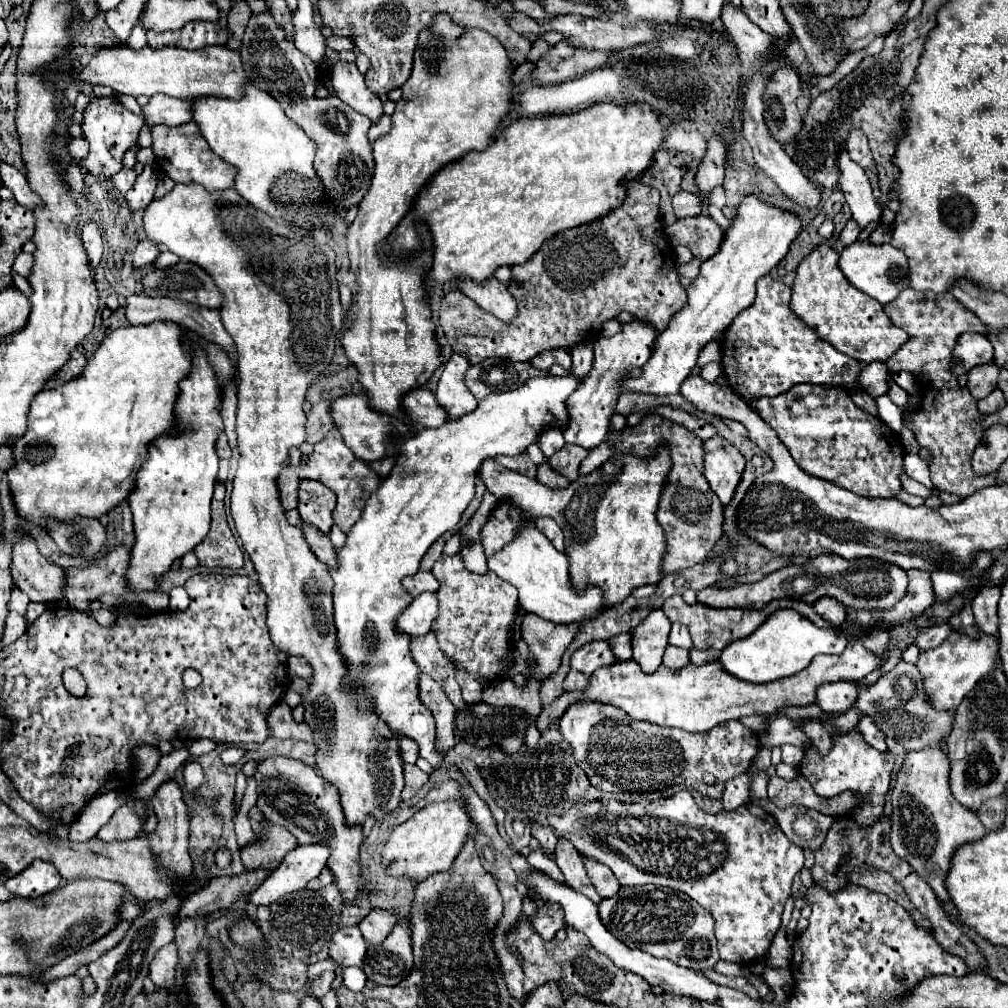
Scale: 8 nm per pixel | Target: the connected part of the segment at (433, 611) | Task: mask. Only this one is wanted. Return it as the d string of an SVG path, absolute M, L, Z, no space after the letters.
M421 593L413 599L413 603L395 619L395 631L399 635L419 637L431 631L431 623L435 621L439 611L435 593Z

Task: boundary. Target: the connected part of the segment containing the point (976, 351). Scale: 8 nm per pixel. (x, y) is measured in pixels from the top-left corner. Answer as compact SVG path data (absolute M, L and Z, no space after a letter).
M961 333L961 337L955 343L953 357L951 357L951 373L957 377L967 375L973 367L991 363L993 361L993 347L989 339L981 333Z

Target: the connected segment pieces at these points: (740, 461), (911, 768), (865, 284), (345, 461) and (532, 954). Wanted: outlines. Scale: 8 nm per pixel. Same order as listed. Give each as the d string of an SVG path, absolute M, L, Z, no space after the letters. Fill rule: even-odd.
M715 435L703 443L705 461L703 473L711 489L717 493L721 503L727 507L745 471L745 457L735 445L731 445L721 435Z
M935 745L921 751L907 751L905 761L895 777L891 789L891 847L903 857L923 881L931 885L941 901L949 901L945 891L945 877L949 861L957 847L979 841L987 829L979 821L979 815L953 801L949 789L949 757L945 745Z
M855 241L847 245L839 257L839 269L843 275L849 279L853 287L863 291L865 295L877 299L881 305L891 303L903 289L909 287L909 265L905 253L895 249L889 243L883 245L873 245L871 241ZM847 253L847 257L845 257Z
M331 429L317 445L315 445L315 451L307 457L305 463L297 461L295 463L295 469L297 469L297 475L301 479L315 479L315 481L321 481L323 485L327 485L329 489L335 491L337 495L337 507L335 507L335 513L333 513L333 519L335 523L341 527L343 533L347 533L355 521L361 517L361 511L369 499L369 495L379 487L381 479L371 470L368 463L359 461L351 451L349 447L343 443L341 435L337 429Z
M523 917L523 919L515 925L515 929L507 933L507 939L509 939L509 943L511 943L511 949L521 957L521 963L523 963L523 971L525 971L523 991L525 991L525 995L533 993L533 989L537 989L537 987L541 987L541 985L545 985L545 983L557 983L559 989L563 991L563 997L565 997L565 999L569 999L573 993L581 993L581 995L585 995L585 997L589 997L589 999L593 999L593 1001L597 1001L597 1003L611 1003L611 1005L615 1005L615 1007L617 1007L617 1005L633 1005L633 1001L637 1001L637 997L649 997L649 989L651 989L649 983L641 981L641 977L637 977L635 973L627 973L625 969L615 967L615 965L609 961L609 957L597 953L597 951L589 945L589 939L587 939L583 933L575 931L573 927L567 927L567 937L565 937L563 941L553 939L553 941L547 943L547 941L543 941L543 939L533 931L529 917Z

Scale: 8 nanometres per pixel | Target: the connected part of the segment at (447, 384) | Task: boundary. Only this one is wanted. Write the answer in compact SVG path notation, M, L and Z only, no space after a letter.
M453 353L453 357L449 359L449 363L445 365L445 369L441 373L435 395L449 411L449 419L471 413L477 407L477 399L469 393L469 389L463 383L463 375L467 369L469 369L469 361L461 355Z

